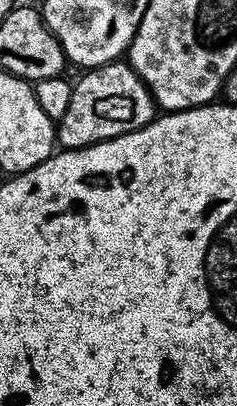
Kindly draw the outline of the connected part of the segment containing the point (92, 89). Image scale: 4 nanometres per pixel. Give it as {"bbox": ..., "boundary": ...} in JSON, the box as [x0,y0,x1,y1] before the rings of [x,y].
{"bbox":[55,61,155,150],"boundary":[[[128,61],[108,62],[105,66],[86,69],[81,79],[73,82],[71,104],[55,126],[55,142],[62,150],[78,150],[132,130],[143,128],[155,117],[155,103]]]}

